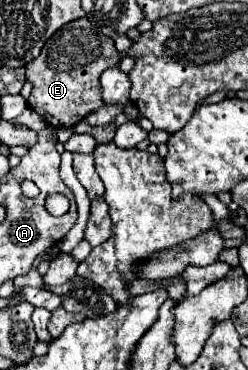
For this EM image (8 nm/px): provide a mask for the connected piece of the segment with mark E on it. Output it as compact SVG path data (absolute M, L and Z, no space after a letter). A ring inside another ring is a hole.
M87 18L65 24L49 38L49 42L45 42L41 54L25 66L27 80L33 84L29 106L57 130L79 124L87 114L103 106L99 78L103 70L115 66L119 58L121 54L117 52L113 38L105 36Z

